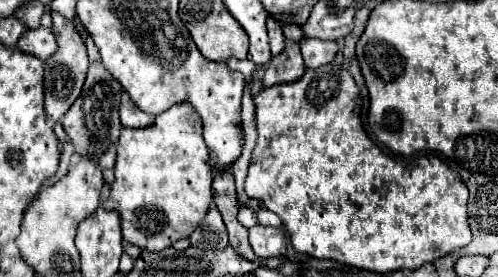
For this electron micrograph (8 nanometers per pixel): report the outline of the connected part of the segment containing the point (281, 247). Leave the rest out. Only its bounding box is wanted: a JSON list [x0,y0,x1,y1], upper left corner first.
[249,224,287,258]

